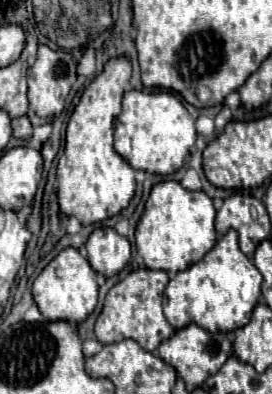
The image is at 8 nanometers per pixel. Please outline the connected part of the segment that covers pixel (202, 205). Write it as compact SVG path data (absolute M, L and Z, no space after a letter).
M163 180L151 188L145 212L135 228L137 252L147 268L175 274L199 262L213 248L217 240L213 220L215 208L203 190L185 190L175 180Z

